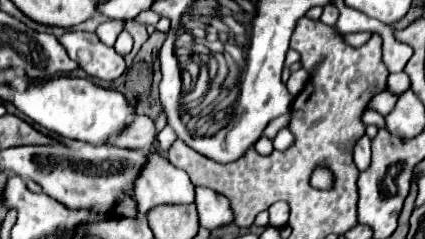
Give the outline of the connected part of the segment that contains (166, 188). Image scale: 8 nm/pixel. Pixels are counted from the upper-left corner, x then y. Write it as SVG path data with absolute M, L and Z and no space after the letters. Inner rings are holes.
M157 138L147 150L145 168L141 170L141 176L133 182L133 198L141 214L157 204L191 204L195 200L189 176L167 160Z

